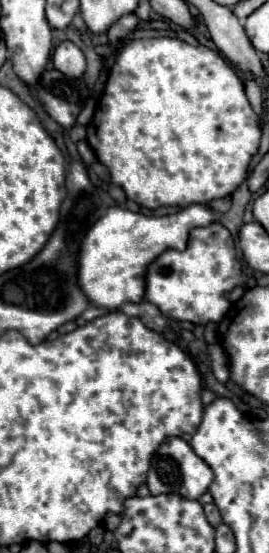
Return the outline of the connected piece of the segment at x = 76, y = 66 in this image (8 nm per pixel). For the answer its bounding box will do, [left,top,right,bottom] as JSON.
[53,40,85,78]

